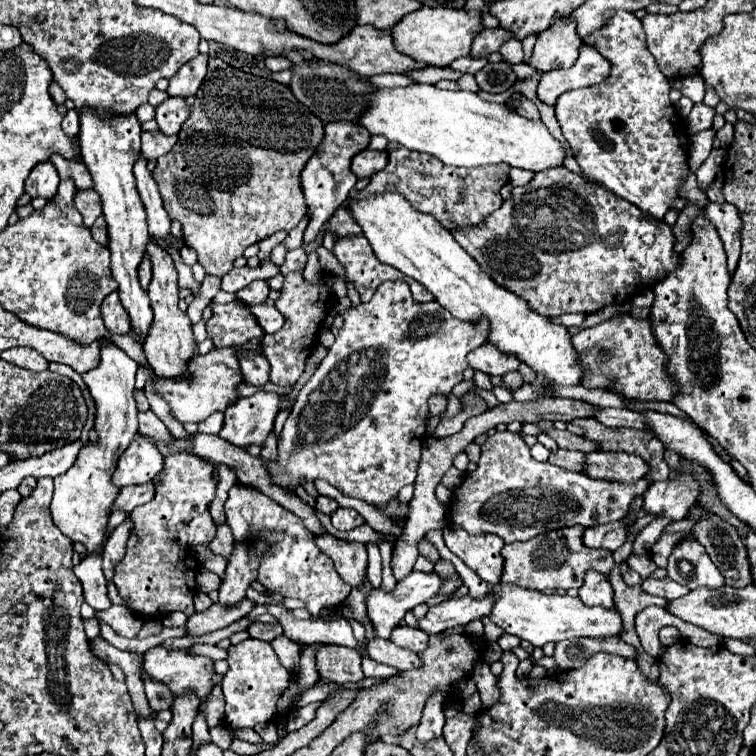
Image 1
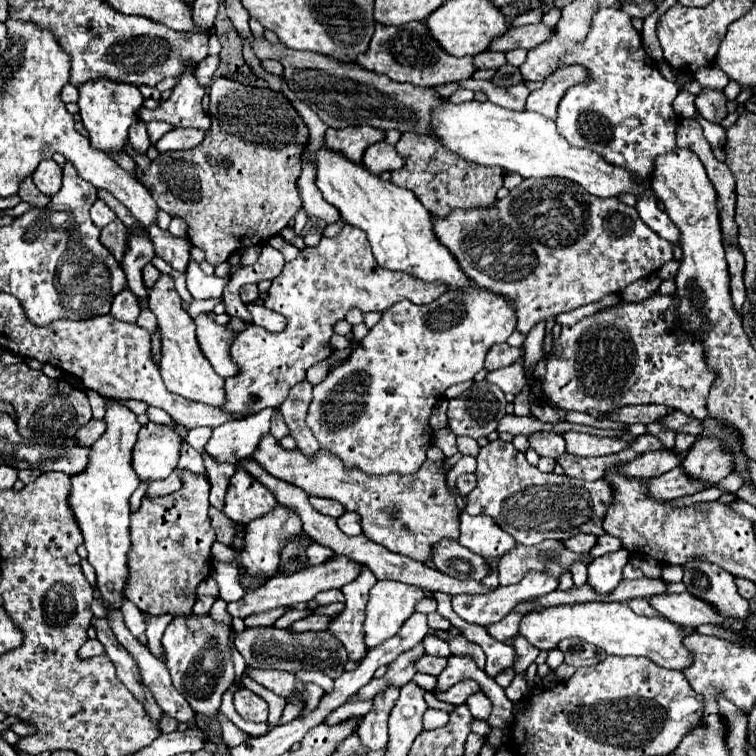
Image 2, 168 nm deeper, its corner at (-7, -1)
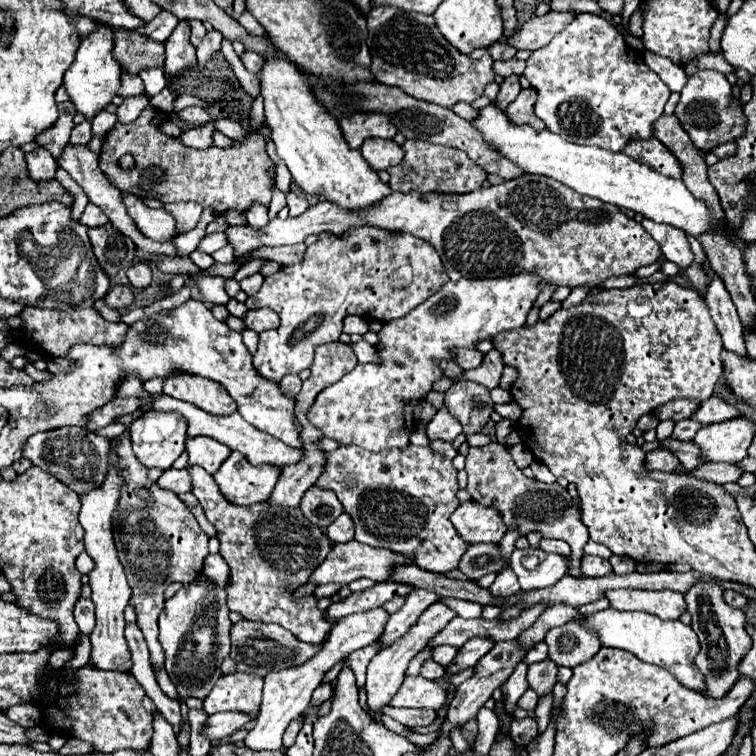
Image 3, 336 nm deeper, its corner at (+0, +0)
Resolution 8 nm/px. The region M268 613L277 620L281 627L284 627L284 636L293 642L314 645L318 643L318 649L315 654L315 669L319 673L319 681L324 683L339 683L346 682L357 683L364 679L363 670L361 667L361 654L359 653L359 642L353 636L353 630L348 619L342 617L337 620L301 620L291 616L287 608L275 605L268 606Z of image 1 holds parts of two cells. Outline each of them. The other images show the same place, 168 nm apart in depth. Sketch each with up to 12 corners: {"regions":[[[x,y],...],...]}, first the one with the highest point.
{"regions":[[[268,606],[293,642],[359,650],[348,619],[301,620]],[[319,644],[315,669],[324,683],[364,679],[359,651]]]}

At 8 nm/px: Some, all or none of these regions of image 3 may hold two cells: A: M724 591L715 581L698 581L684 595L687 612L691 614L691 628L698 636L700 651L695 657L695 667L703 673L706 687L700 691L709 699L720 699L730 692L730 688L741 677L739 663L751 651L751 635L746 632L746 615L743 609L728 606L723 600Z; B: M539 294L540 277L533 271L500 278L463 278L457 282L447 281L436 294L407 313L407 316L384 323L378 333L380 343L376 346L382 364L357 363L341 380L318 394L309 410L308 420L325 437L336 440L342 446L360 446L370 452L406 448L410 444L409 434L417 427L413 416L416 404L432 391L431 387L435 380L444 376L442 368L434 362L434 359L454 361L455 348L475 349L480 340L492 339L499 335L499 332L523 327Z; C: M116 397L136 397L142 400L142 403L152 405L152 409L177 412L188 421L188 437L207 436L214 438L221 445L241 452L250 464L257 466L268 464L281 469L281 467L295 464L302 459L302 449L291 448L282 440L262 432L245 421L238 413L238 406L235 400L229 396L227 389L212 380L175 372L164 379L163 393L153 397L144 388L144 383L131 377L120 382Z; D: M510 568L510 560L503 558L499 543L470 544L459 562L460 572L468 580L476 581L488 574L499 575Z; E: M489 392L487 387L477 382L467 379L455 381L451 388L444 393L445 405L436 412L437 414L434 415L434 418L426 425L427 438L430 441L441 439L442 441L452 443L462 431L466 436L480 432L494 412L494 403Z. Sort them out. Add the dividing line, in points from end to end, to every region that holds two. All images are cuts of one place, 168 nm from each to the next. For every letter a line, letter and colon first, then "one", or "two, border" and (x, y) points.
A: one
B: one
C: two, border (163, 393), (192, 403), (214, 415), (228, 415), (235, 411), (237, 412)
D: one
E: two, border (444, 406), (458, 421), (462, 430)

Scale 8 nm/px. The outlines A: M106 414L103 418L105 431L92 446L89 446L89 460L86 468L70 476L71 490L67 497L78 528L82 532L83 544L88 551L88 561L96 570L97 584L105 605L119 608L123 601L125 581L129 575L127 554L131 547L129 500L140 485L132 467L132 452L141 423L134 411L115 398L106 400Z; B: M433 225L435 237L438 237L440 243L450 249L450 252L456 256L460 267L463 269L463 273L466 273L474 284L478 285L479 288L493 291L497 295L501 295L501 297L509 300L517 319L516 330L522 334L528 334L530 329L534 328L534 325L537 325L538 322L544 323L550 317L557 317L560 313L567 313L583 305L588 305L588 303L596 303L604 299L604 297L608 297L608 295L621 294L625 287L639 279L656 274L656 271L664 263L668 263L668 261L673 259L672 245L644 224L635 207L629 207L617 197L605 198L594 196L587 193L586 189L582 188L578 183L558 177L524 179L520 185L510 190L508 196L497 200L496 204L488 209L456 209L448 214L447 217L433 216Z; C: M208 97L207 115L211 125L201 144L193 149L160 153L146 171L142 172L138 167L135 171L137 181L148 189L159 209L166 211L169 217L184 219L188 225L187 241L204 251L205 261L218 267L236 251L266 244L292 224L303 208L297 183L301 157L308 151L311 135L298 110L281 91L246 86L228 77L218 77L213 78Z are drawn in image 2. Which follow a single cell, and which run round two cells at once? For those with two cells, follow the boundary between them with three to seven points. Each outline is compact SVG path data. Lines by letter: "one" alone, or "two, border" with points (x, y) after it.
A: one
B: one
C: one

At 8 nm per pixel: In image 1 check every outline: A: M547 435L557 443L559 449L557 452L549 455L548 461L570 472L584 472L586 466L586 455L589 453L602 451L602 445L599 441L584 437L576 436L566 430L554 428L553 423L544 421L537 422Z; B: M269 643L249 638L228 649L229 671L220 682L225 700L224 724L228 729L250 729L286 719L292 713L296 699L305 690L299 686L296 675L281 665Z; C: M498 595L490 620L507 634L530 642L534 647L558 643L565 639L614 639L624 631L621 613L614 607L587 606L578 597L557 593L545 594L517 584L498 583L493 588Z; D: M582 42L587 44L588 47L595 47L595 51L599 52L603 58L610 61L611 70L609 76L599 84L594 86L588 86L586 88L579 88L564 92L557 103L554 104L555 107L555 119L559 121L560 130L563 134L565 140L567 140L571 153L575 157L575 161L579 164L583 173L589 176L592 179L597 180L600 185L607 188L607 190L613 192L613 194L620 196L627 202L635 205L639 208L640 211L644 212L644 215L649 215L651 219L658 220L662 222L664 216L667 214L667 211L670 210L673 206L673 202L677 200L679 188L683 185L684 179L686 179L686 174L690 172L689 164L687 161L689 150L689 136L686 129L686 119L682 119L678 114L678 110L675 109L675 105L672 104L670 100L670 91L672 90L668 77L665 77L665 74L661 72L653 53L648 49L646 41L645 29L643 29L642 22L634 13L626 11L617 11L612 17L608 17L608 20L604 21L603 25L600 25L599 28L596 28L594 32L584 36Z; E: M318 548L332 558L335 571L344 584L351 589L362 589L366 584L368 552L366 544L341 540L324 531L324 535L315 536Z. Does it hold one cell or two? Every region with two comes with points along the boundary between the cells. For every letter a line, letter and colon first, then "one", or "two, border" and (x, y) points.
A: two, border (559, 449), (578, 450), (585, 455)
B: one
C: one
D: one
E: one

